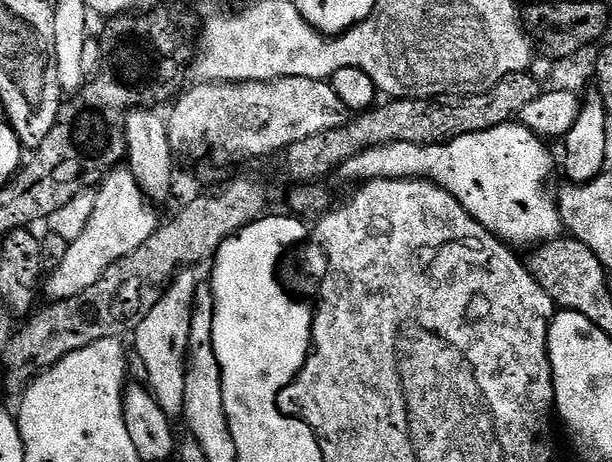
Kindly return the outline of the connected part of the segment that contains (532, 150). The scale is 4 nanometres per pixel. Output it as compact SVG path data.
M512 122L510 124L502 124L501 126L493 126L484 132L477 134L465 134L461 138L453 138L445 144L414 144L413 142L393 142L385 146L373 146L369 150L365 150L361 154L357 154L353 158L349 158L341 167L341 174L347 180L359 180L355 182L366 182L368 180L430 180L431 183L441 186L449 194L453 194L453 198L457 198L457 202L461 202L461 206L465 206L465 210L474 220L481 222L481 226L488 228L492 234L498 236L500 240L508 245L515 244L531 244L530 246L538 246L549 242L550 240L560 239L564 235L563 220L559 216L559 206L553 192L547 189L547 183L551 180L551 171L556 171L557 160L551 157L551 152L546 148L544 141L535 133L530 132L528 128L521 122Z

